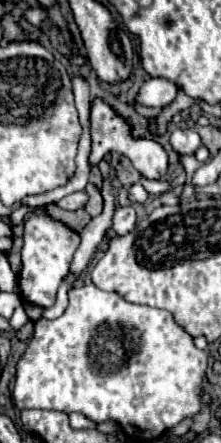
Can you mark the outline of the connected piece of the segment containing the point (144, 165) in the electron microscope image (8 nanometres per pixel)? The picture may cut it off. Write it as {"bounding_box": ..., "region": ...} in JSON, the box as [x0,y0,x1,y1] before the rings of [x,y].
{"bounding_box":[88,98,168,180],"region":[[[94,98],[92,108],[90,108],[90,130],[92,130],[92,152],[88,156],[90,166],[98,166],[98,162],[102,160],[102,156],[106,156],[106,150],[118,152],[126,158],[130,158],[132,166],[146,178],[150,180],[158,180],[166,174],[168,168],[168,152],[164,150],[162,144],[158,144],[152,138],[134,138],[132,136],[132,126],[130,122],[120,116],[118,112],[114,112],[114,108],[110,104],[106,104],[102,98]]]}

